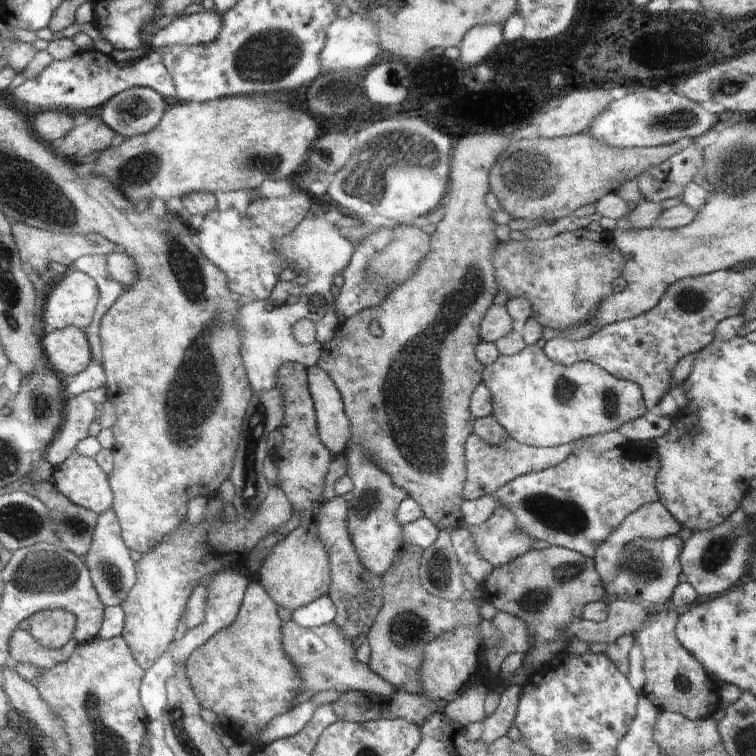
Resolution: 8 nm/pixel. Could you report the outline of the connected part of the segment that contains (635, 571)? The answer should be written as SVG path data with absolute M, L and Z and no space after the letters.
M677 535L664 539L637 537L629 541L620 551L621 558L615 575L603 582L607 597L611 595L618 600L639 600L652 609L668 605L680 582L678 578L682 573L682 564L679 562L679 555L683 551L683 544Z

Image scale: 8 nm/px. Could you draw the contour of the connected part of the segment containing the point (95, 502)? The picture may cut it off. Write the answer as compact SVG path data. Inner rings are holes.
M75 451L67 462L54 469L52 478L68 498L98 515L108 513L115 506L110 475L94 457Z

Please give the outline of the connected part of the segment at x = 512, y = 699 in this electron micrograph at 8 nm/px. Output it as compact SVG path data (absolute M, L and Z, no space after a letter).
M512 683L507 686L504 692L500 692L498 709L483 720L484 731L480 742L484 745L488 746L498 741L508 733L510 727L514 726L513 721L517 712L521 688L522 686Z

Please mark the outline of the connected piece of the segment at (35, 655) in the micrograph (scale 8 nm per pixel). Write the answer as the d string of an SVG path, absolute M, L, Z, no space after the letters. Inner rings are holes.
M17 629L11 639L11 654L17 663L50 669L68 662L79 644L78 640L74 638L62 649L48 649L36 640L30 630Z

